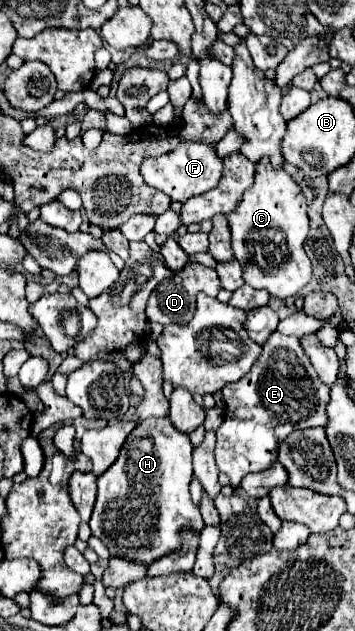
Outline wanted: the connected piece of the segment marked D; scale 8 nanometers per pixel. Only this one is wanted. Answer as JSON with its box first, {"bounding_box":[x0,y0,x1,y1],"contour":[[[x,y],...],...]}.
{"bounding_box":[145,262,221,326],"contour":[[[189,262],[183,270],[179,270],[179,274],[173,274],[171,278],[163,280],[159,284],[159,288],[151,294],[151,298],[147,302],[147,308],[145,308],[147,318],[149,318],[149,322],[159,322],[163,326],[167,326],[167,324],[187,324],[187,322],[191,322],[191,318],[195,314],[195,296],[203,292],[215,298],[219,290],[221,290],[221,282],[219,282],[217,272],[213,268]]]}

